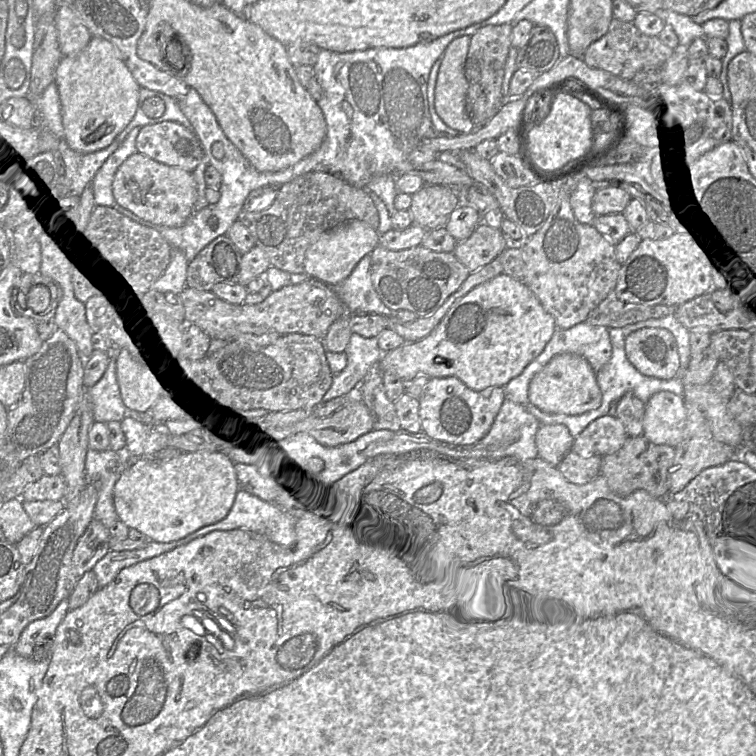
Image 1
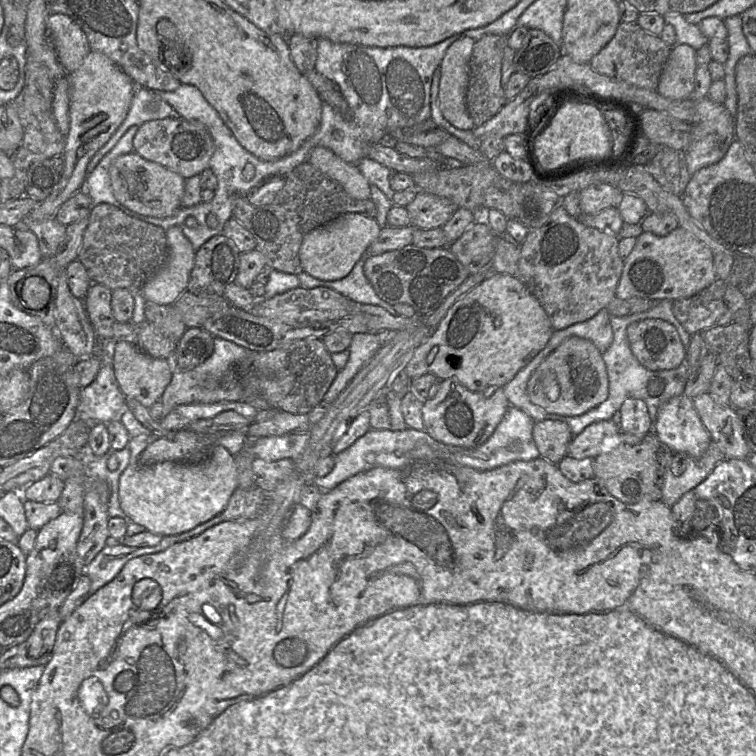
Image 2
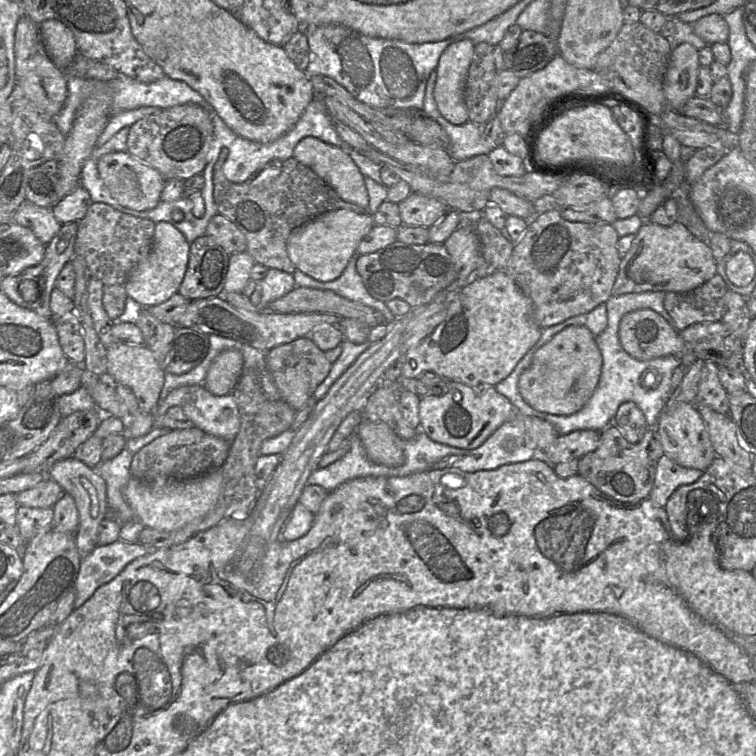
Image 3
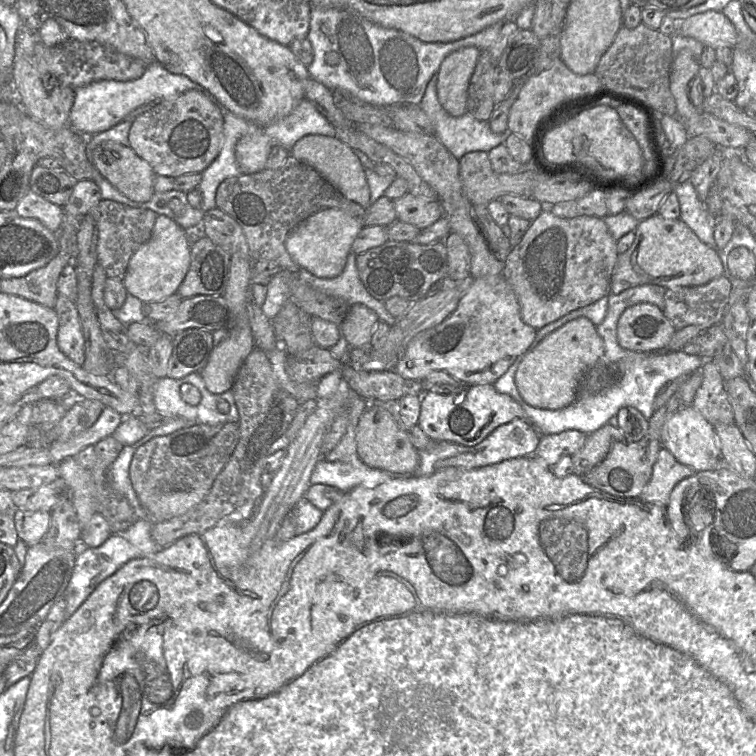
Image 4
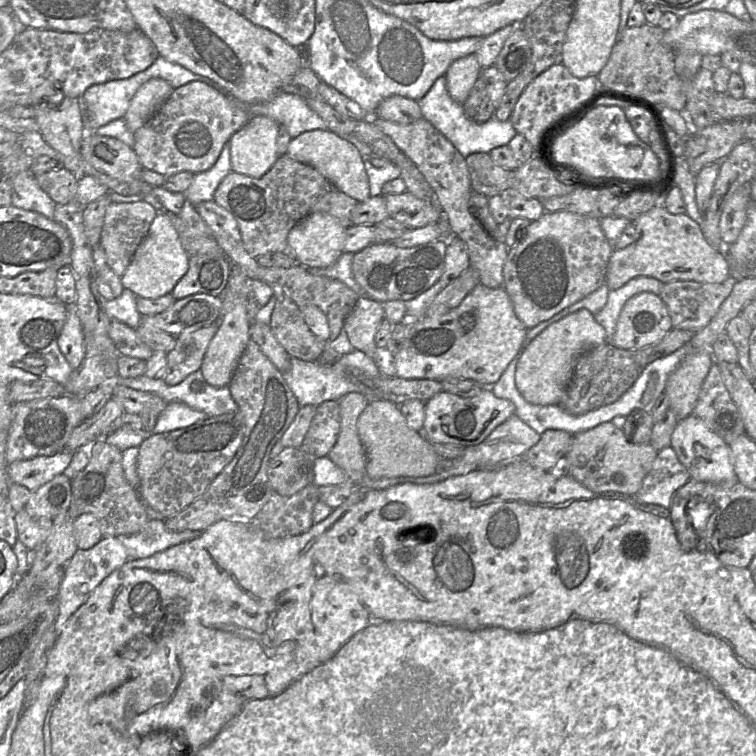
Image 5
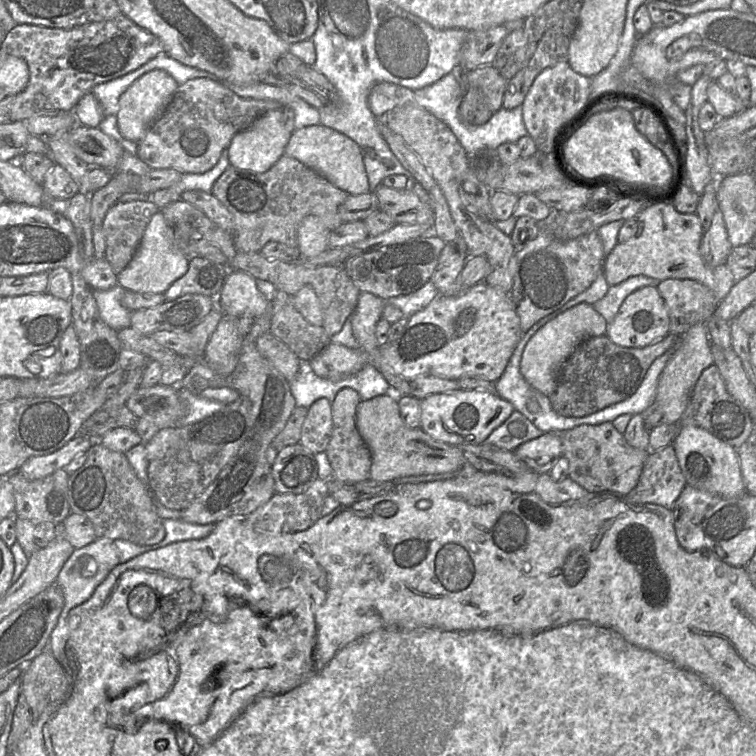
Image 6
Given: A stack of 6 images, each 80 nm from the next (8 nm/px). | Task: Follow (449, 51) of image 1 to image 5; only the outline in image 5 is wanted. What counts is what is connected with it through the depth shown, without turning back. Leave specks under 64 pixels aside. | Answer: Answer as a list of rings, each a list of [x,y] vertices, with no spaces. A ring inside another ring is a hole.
[[[475,53],[451,63],[444,76],[448,93],[454,101],[463,105],[480,77],[481,69]]]

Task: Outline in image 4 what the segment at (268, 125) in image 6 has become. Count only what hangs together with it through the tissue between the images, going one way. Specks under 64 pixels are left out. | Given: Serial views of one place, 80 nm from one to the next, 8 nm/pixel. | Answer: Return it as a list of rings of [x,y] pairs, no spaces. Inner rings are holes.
[[[264,133],[247,134],[235,147],[236,161],[243,174],[254,174],[266,168],[273,145]]]

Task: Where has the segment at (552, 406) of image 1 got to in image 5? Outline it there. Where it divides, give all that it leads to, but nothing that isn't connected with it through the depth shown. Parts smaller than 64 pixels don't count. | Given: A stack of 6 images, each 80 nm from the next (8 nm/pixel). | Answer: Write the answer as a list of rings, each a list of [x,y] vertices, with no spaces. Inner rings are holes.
[[[587,309],[567,315],[538,334],[522,353],[515,385],[523,398],[535,405],[559,405],[573,375],[577,358],[587,349],[606,342],[605,329]]]

